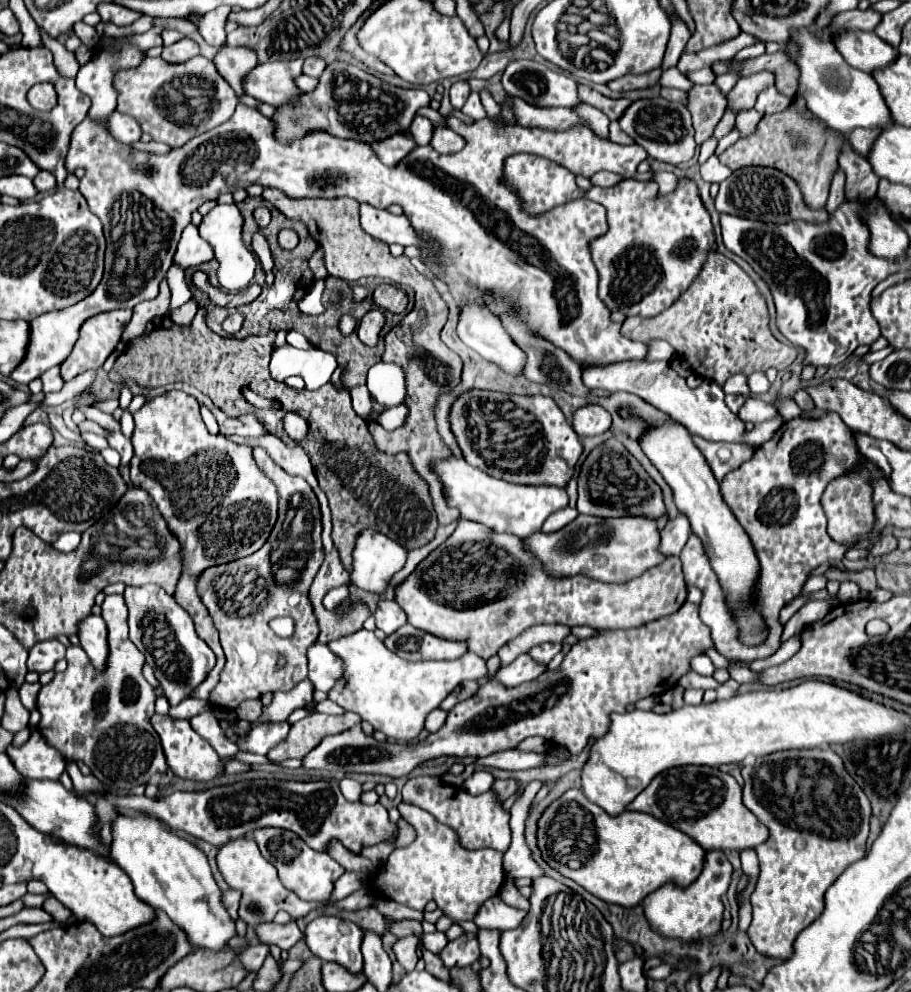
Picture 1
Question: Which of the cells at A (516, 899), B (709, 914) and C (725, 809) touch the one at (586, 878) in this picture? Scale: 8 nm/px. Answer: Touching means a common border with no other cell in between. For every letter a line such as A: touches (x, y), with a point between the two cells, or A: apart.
A: apart
B: touches (678, 886)
C: touches (669, 825)

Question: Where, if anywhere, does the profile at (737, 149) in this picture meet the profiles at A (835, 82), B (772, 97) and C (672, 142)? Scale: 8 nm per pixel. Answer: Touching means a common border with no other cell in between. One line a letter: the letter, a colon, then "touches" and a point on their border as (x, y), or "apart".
A: touches (820, 117)
B: touches (779, 111)
C: apart

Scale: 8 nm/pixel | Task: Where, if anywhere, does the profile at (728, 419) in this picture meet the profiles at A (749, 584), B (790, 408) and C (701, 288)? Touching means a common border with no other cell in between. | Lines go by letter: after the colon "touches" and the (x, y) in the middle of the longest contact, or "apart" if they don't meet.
A: touches (683, 425)
B: touches (781, 414)
C: touches (713, 381)

